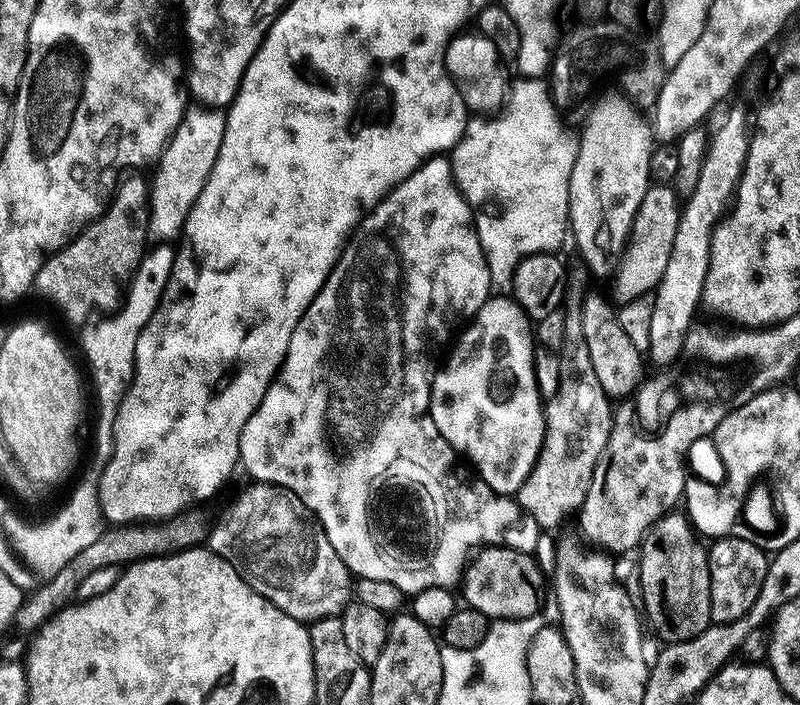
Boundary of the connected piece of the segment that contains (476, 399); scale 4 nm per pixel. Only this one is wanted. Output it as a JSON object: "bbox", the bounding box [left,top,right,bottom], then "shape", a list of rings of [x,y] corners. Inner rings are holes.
{"bbox":[428,294,545,497],"shape":[[[504,294],[489,295],[487,302],[455,337],[447,353],[448,361],[435,369],[432,378],[428,414],[434,418],[438,434],[442,434],[442,438],[446,438],[446,442],[450,442],[452,449],[463,459],[465,456],[476,467],[475,475],[500,496],[515,497],[534,470],[544,441],[545,405],[542,396],[540,400],[540,388],[536,385],[538,369],[535,354],[538,344],[532,341],[532,328],[533,321],[516,305],[515,300]]]}

